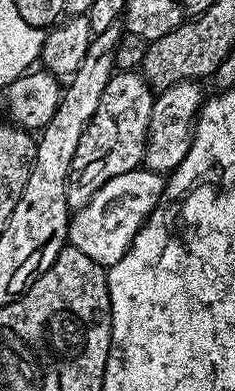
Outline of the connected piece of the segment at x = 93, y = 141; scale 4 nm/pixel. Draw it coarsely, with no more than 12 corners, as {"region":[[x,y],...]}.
{"region":[[113,72],[68,176],[69,206],[141,168],[154,90]]}

